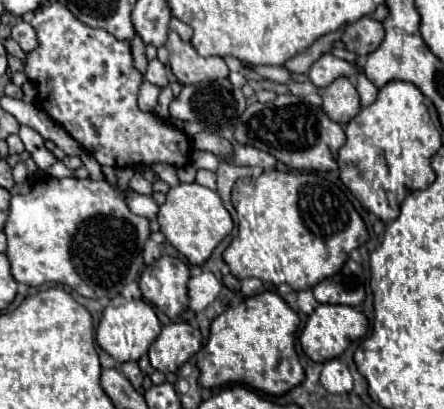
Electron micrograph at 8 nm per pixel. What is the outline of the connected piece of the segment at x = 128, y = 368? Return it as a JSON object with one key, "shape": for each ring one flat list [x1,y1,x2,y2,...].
{"shape":[[134,361,122,363,122,365,120,365,120,371,130,379,130,383,134,385,134,389,140,389,140,385,142,385,142,373,140,373,138,363,134,363]]}

